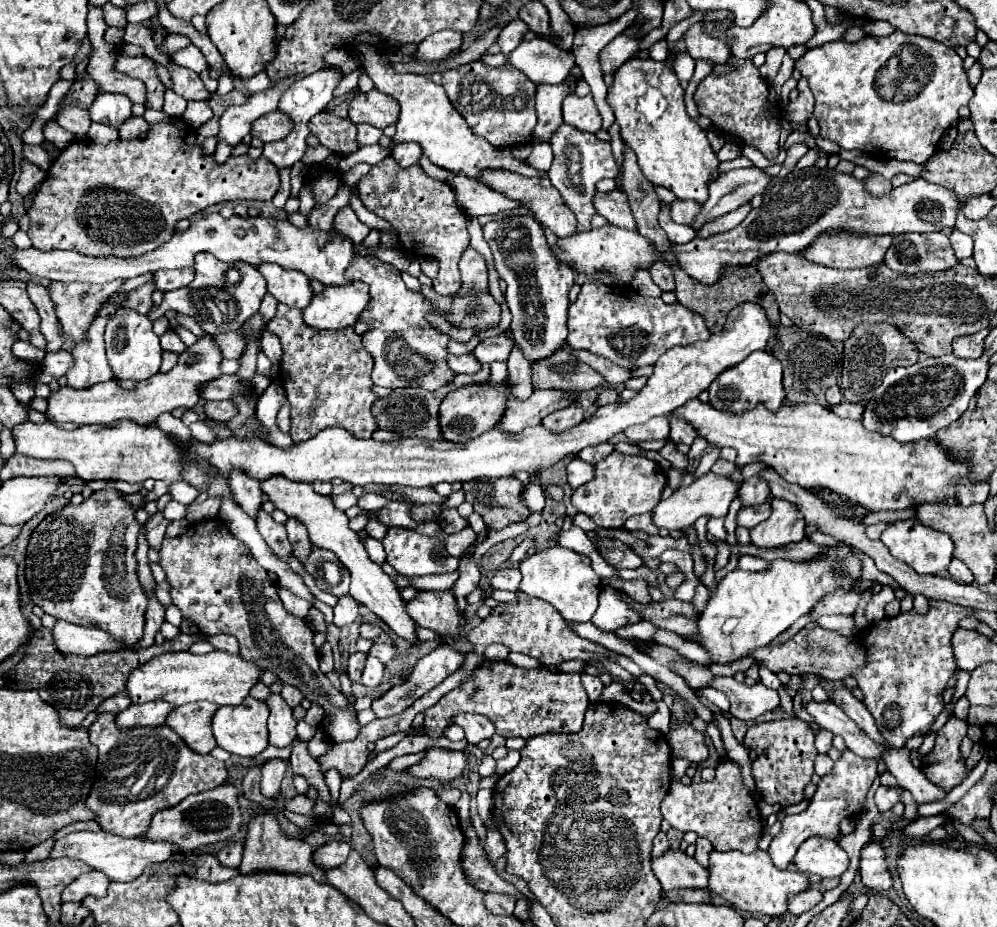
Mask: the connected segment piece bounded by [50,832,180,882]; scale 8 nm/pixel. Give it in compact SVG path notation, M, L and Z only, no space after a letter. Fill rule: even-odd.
M74 832L62 840L56 840L50 852L50 858L72 858L80 860L92 870L104 872L112 882L132 882L136 880L146 866L154 862L164 862L172 854L180 852L172 844L164 842L148 842L142 838L122 838L122 836L108 836L106 832Z

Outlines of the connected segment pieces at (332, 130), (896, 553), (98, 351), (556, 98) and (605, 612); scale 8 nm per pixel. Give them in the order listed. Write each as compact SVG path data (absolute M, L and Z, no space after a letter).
M318 112L308 122L308 130L320 140L320 144L324 144L340 157L347 156L359 148L356 124L348 118L338 118L330 112Z
M910 518L910 520L898 520L894 524L890 524L884 532L882 532L882 538L880 538L890 554L908 564L910 568L914 568L918 574L940 574L948 568L950 560L952 560L952 540L944 534L944 532L936 532L934 528L928 528L924 524L920 524L916 518Z
M108 316L96 318L88 330L88 344L78 344L72 350L76 364L66 372L68 384L72 386L92 386L104 380L112 380L112 368L108 366L104 352L104 326Z
M570 76L560 84L536 84L538 124L534 136L538 140L550 140L552 132L562 124L562 102L570 94L570 84Z
M604 586L604 592L600 592L600 608L596 610L596 616L592 616L592 624L604 632L616 632L622 626L636 622L642 622L642 618L626 602L626 594L618 588Z

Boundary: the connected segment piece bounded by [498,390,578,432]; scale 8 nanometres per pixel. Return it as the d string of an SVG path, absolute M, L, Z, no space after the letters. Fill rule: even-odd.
M534 390L526 402L518 402L510 396L508 408L502 422L498 424L506 432L522 432L524 428L534 428L542 422L544 416L568 408L574 404L574 390Z

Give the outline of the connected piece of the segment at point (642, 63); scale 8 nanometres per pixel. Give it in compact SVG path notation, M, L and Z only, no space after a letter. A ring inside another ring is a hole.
M630 58L614 72L614 80L612 86L608 86L606 100L616 116L616 124L620 126L620 138L628 148L634 150L644 176L652 184L672 190L678 200L696 200L704 204L704 200L708 198L708 182L714 178L712 174L716 172L720 160L712 152L710 142L706 140L706 132L684 112L684 90L676 72L664 62L656 62L650 58Z

